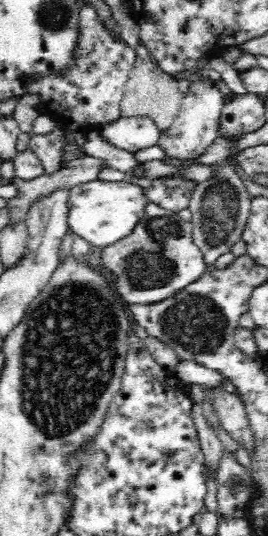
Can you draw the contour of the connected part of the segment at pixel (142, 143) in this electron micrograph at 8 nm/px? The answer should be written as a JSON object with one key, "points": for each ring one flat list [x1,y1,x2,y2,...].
{"points":[[139,116,119,117,94,129,109,144,131,153,158,145,162,133,151,118]]}

